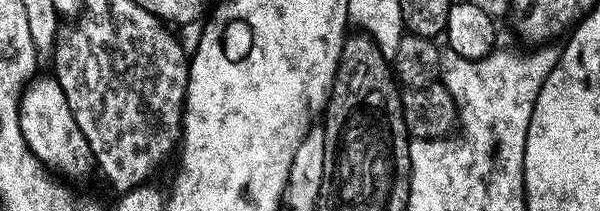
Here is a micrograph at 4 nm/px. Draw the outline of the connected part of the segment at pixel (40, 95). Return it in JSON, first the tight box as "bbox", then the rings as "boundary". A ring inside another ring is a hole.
{"bbox":[20,76,94,178],"boundary":[[[33,76],[24,86],[24,94],[20,97],[22,135],[32,154],[44,164],[45,169],[55,171],[61,178],[84,177],[94,169],[90,143],[86,143],[86,135],[82,135],[70,111],[70,103],[66,103],[66,95],[55,76],[40,76]]]}

